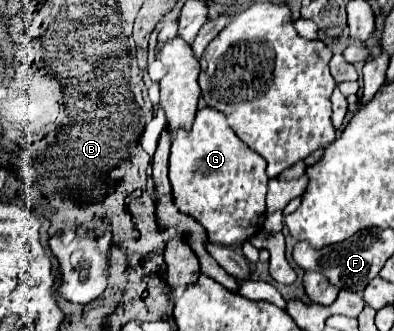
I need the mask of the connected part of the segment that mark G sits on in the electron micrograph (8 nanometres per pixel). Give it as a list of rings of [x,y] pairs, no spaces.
[[[203,108],[197,112],[191,130],[179,132],[179,136],[173,136],[171,142],[169,182],[173,188],[173,202],[179,212],[185,212],[205,228],[209,242],[221,246],[243,244],[259,232],[261,222],[265,220],[265,194],[269,182],[265,166],[267,162],[257,152],[247,148],[247,144],[243,144],[235,132],[231,132],[223,114],[213,112],[211,108]]]

